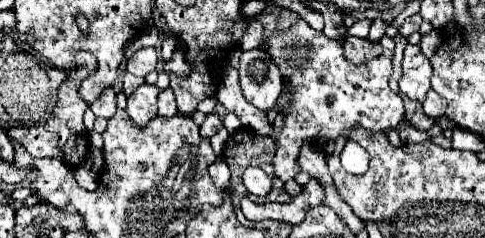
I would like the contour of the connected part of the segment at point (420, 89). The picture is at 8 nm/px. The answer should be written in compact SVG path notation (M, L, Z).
M407 45L401 69L403 69L403 75L399 79L401 93L407 95L409 99L415 99L415 101L423 103L427 91L431 89L431 83L429 83L431 63L421 53L419 45Z

